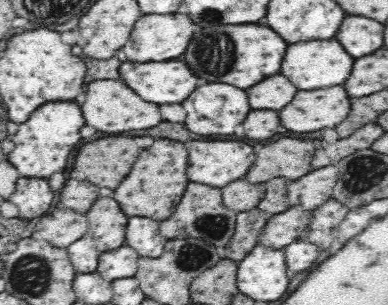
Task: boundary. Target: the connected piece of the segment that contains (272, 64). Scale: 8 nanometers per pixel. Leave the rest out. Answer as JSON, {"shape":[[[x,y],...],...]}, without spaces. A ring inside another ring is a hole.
{"shape":[[[246,23],[246,25],[222,25],[222,27],[208,27],[194,33],[184,61],[194,71],[196,77],[206,79],[208,83],[230,83],[234,87],[248,89],[262,79],[280,71],[280,63],[286,53],[286,41],[274,33],[270,27]]]}

